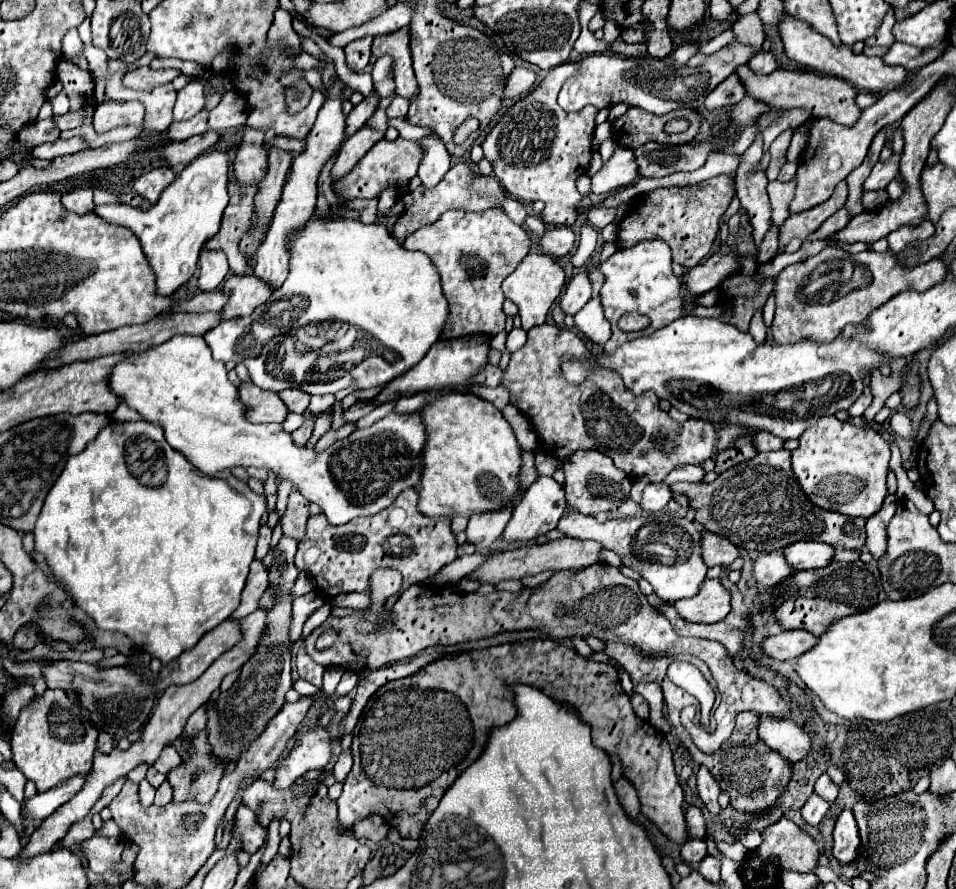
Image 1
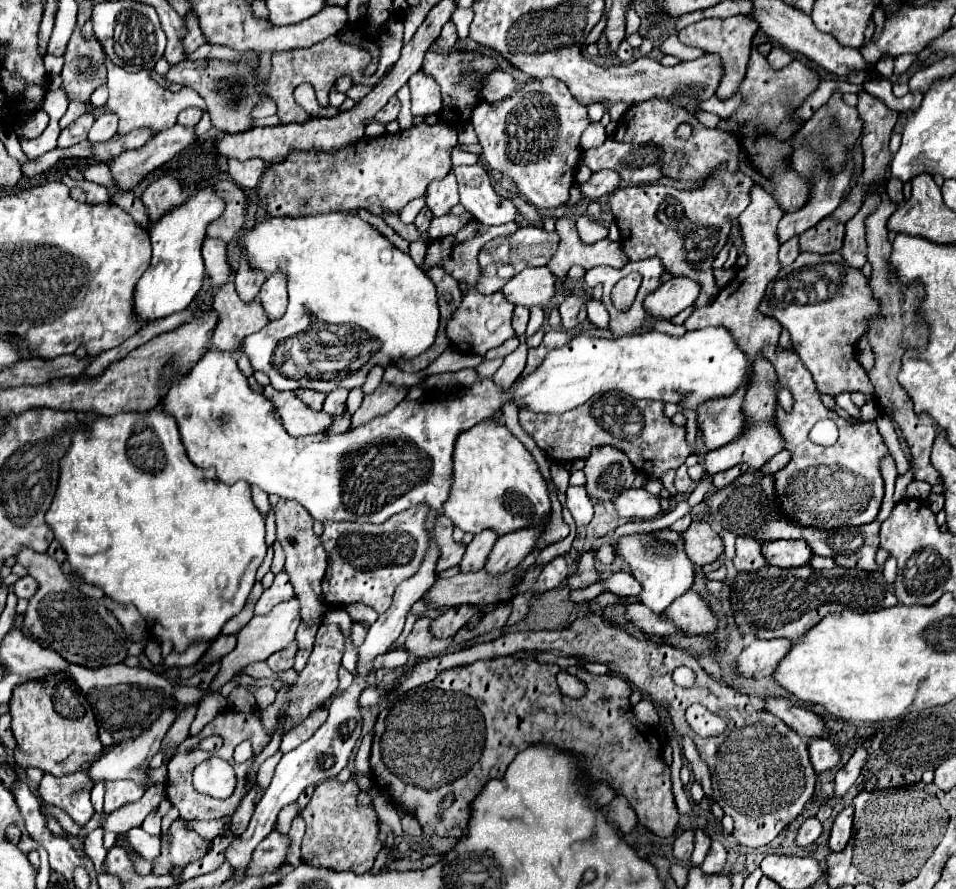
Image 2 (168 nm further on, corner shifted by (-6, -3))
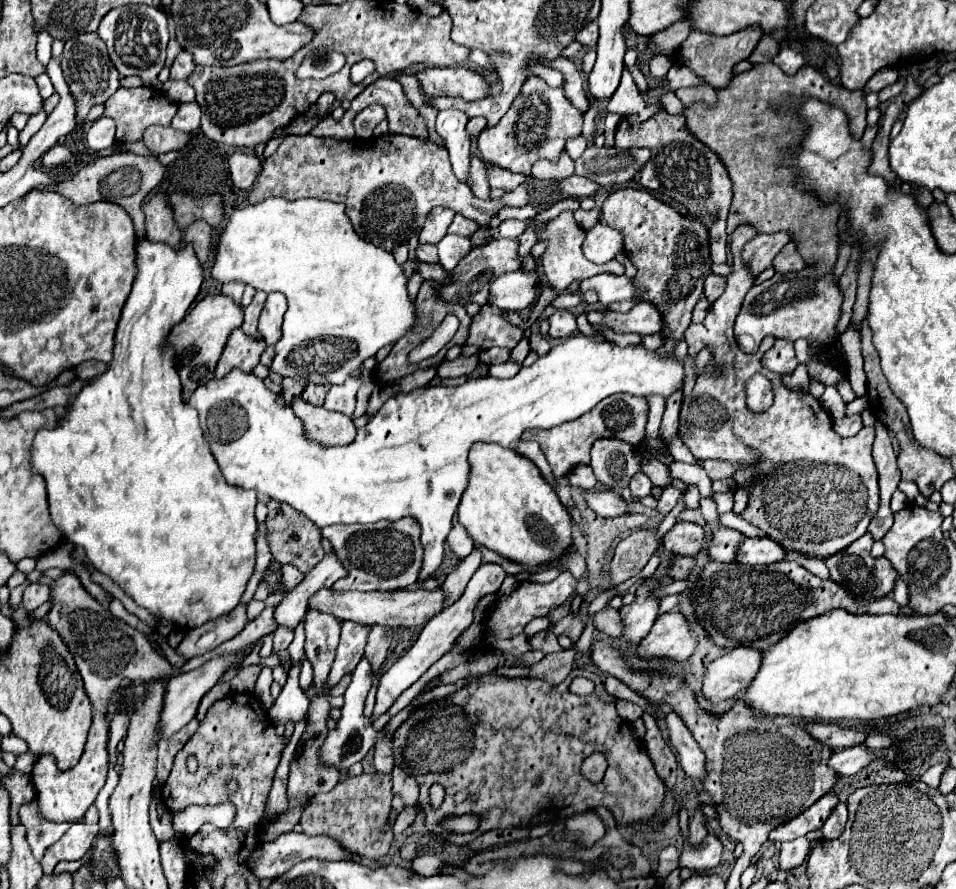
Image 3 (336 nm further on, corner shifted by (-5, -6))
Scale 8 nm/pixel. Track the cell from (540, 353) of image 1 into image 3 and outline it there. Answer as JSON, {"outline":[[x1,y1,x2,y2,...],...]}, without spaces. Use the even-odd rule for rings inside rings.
{"outline":[[616,394,616,396,608,396,604,398,600,404,596,404,596,408,592,408,592,412,586,412,584,416,568,422,568,424,560,424,556,428,550,430,532,430,532,432,524,432,524,440,534,440,540,444,552,474,556,478,570,474,576,466,584,466,590,464,590,448,598,438,606,438,606,436,618,436,620,440,632,444,632,446,640,446,644,440,644,426,646,426,646,418,648,418,648,404,644,398,638,396,628,396,628,394]]}

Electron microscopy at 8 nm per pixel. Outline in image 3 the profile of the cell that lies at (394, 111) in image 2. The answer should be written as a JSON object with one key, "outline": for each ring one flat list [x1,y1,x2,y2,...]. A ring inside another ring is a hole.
{"outline":[[370,104,366,106,356,118,354,118,354,130,358,138,372,138,372,130,376,124,380,124,384,120,386,112,380,104]]}

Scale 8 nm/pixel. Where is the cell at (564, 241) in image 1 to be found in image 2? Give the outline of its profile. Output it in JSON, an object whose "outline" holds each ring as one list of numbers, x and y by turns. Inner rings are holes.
{"outline":[[521,227,517,233,513,233,511,237,503,237,503,239,493,239,489,241,481,253,479,253,479,263,481,263,481,279,477,283,477,289,481,293,495,293,501,289,501,285,511,279,513,275,521,273,525,267,541,267,547,265,549,259,555,255,559,245,559,237,555,231,545,231,541,227]]}

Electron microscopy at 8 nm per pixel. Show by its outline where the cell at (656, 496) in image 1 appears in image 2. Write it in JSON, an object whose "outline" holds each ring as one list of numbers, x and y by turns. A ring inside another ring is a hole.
{"outline":[[627,489,613,501,617,513,625,519,651,519,661,513,659,497,647,489]]}

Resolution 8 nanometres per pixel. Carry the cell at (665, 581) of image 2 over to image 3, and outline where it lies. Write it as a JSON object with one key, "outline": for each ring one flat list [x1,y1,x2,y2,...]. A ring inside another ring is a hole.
{"outline":[[646,580,636,592,636,600,630,606,620,608,620,616,624,620,624,632,620,634,622,642,640,644,640,640,650,632,660,604,658,598,650,596,650,588,654,586,658,586,656,580]]}

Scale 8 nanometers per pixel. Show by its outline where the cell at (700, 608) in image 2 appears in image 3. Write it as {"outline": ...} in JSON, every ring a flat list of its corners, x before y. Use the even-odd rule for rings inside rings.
{"outline":[[672,610,656,618,650,634,638,644,636,656,646,660,670,658,674,662,686,660,696,648,696,640,688,630,686,618]]}

